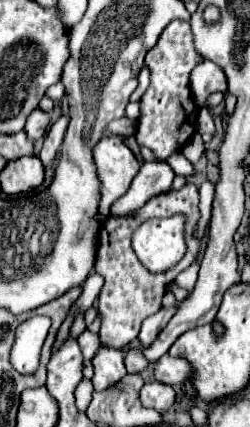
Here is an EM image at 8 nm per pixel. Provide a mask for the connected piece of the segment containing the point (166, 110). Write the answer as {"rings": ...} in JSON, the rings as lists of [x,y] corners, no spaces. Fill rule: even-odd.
{"rings":[[[174,20],[162,32],[158,44],[146,54],[146,66],[150,68],[150,86],[140,100],[140,116],[136,128],[136,142],[154,152],[156,160],[166,160],[178,152],[192,136],[198,118],[198,106],[190,94],[190,70],[202,62],[194,52],[192,32],[188,22]]]}

